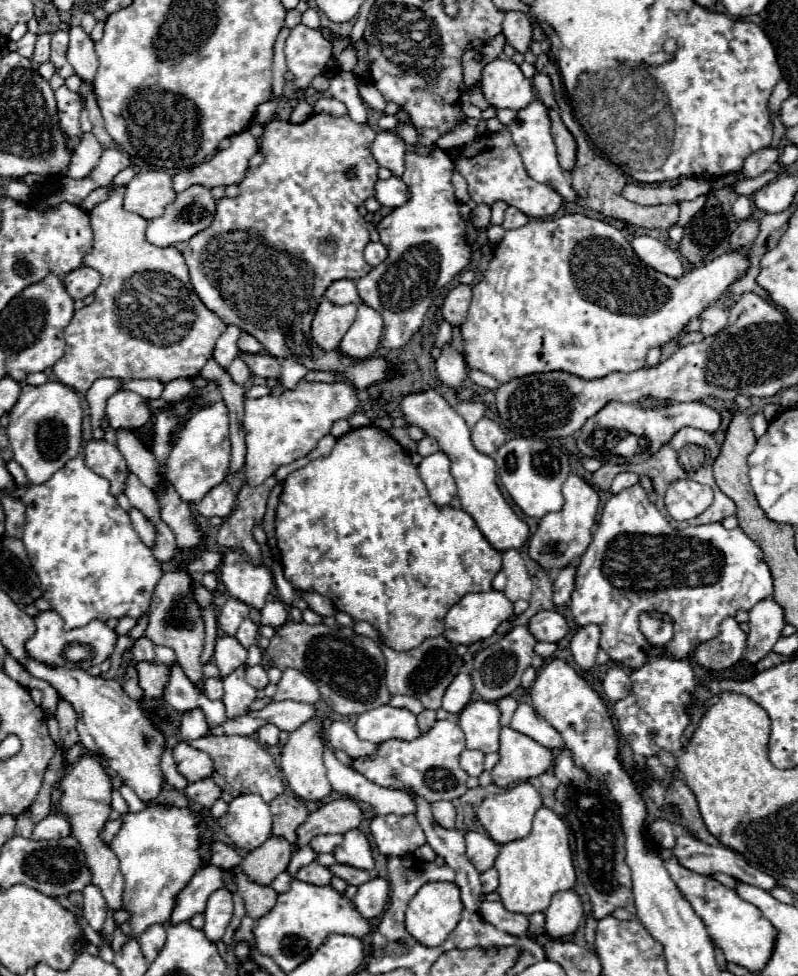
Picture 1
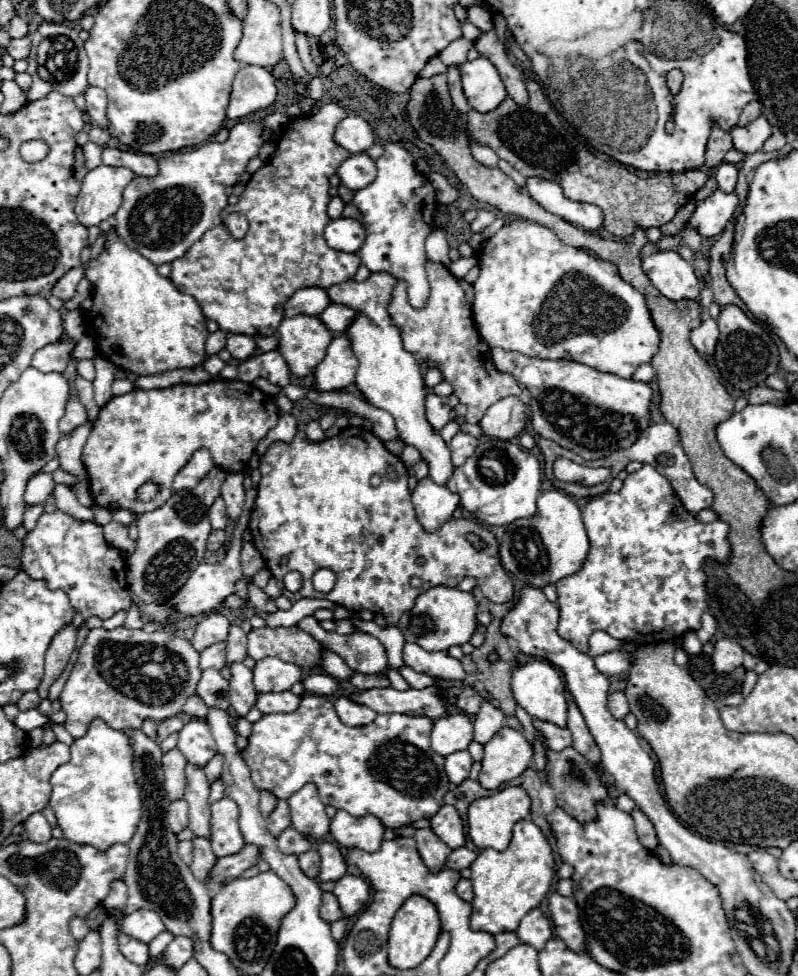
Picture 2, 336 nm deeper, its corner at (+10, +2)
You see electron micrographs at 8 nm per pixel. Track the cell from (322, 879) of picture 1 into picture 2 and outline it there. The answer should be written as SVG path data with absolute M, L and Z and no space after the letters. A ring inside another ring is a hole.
M324 893L322 895L322 905L320 905L320 917L326 921L326 923L334 923L338 919L342 919L342 911L338 907L338 901L332 893Z

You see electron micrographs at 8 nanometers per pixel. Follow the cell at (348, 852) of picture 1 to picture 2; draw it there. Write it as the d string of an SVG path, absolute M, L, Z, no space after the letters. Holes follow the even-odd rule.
M328 841L320 843L318 853L320 853L320 873L316 877L318 883L338 881L340 877L346 875L346 863L336 843L328 843Z

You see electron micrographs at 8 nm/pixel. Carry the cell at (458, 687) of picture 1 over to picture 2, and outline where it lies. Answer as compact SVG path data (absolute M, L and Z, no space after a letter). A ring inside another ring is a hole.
M352 619L360 631L366 631L370 635L374 635L376 639L380 639L380 643L386 647L386 653L388 653L388 669L400 669L404 665L402 661L402 647L404 647L404 635L400 633L400 629L396 625L386 625L386 627L380 627L376 625L374 621L358 621L358 619Z

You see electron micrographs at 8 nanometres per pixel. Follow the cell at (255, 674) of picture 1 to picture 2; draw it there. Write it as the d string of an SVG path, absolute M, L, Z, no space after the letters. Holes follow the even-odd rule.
M230 625L228 639L226 639L226 661L244 661L246 657L246 633L240 629L240 625Z

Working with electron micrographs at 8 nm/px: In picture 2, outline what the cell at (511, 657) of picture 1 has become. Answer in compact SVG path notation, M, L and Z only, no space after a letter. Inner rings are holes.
M552 489L538 495L538 511L534 517L516 519L506 527L500 543L500 563L520 581L542 589L548 583L556 583L558 579L580 571L588 557L588 549L590 541L578 505L568 493Z

